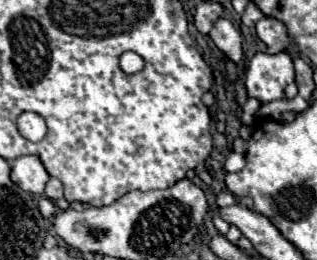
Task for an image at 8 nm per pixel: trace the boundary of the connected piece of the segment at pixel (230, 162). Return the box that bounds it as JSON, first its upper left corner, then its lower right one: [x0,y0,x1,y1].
[225,152,245,172]

